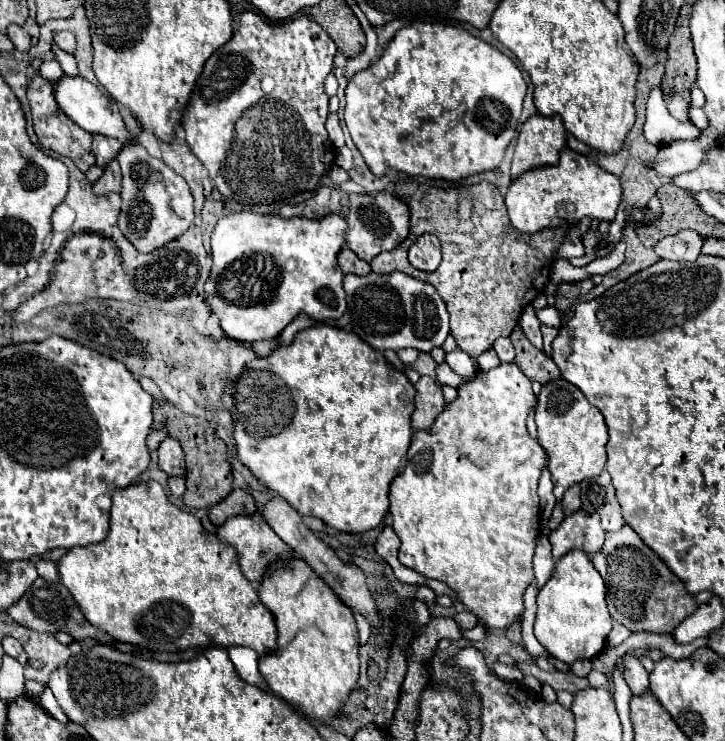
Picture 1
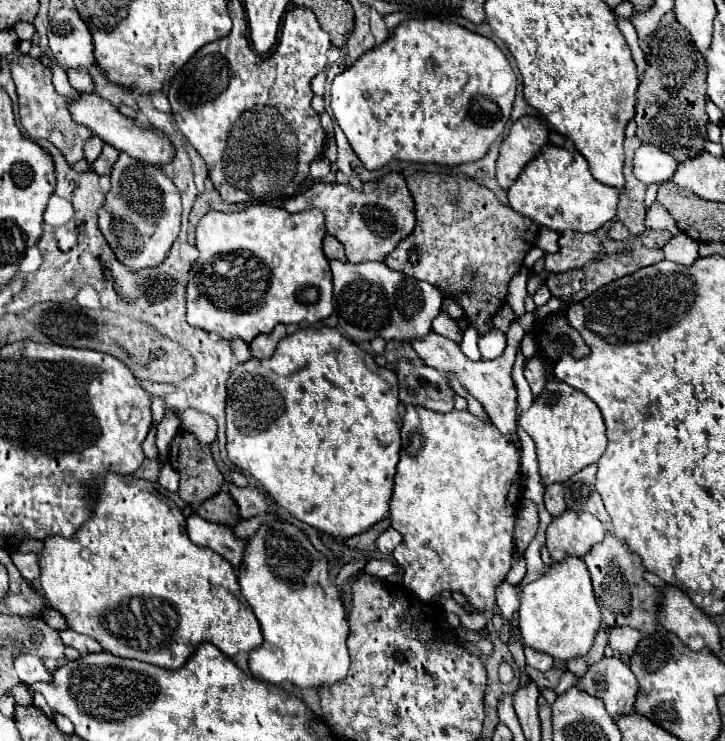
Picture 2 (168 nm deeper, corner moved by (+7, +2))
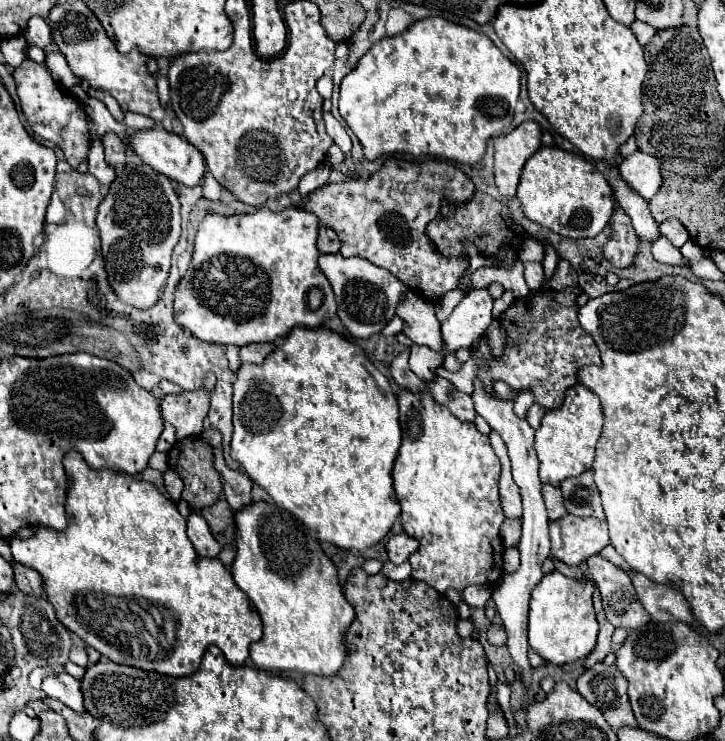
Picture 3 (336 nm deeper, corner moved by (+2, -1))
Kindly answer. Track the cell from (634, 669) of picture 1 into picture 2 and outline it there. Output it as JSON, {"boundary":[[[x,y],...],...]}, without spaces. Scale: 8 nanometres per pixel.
{"boundary":[[[602,658],[598,664],[592,664],[588,668],[588,672],[580,678],[578,688],[600,698],[606,704],[606,710],[610,716],[618,716],[618,714],[630,714],[634,712],[634,702],[638,696],[638,682],[630,670],[628,664],[624,664],[620,658]]]}

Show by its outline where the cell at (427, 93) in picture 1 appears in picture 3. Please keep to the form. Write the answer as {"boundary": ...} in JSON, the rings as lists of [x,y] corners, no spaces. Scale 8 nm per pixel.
{"boundary":[[[429,17],[413,23],[399,35],[383,37],[359,59],[357,67],[341,81],[339,111],[361,141],[369,161],[383,155],[409,153],[413,157],[433,155],[455,163],[475,165],[485,155],[487,141],[511,125],[515,103],[519,99],[519,79],[521,71],[487,35],[455,25],[443,17]]]}

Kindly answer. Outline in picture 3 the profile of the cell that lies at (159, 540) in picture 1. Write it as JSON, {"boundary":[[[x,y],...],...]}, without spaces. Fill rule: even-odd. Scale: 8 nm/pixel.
{"boundary":[[[75,449],[65,453],[63,467],[69,477],[65,501],[67,527],[57,531],[53,527],[35,525],[31,539],[11,539],[13,559],[41,575],[57,619],[103,657],[119,665],[187,677],[199,669],[207,645],[217,645],[231,665],[243,665],[249,657],[249,645],[261,639],[261,617],[219,559],[195,555],[185,533],[187,521],[179,515],[177,505],[147,481],[89,467]],[[91,615],[95,615],[95,619],[105,615],[105,623],[91,625]]]}

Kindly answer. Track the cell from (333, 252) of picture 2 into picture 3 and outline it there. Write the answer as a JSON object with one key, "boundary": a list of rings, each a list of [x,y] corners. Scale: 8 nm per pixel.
{"boundary":[[[319,225],[319,237],[317,237],[317,249],[321,253],[337,253],[339,251],[339,237],[331,227]]]}

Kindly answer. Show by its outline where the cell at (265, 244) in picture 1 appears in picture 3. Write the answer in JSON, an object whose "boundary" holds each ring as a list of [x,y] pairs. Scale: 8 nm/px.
{"boundary":[[[287,207],[279,213],[257,209],[251,215],[207,215],[197,229],[193,259],[185,277],[175,289],[175,321],[193,337],[217,345],[275,343],[293,327],[319,327],[335,317],[337,305],[327,277],[317,269],[317,217],[301,207]]]}

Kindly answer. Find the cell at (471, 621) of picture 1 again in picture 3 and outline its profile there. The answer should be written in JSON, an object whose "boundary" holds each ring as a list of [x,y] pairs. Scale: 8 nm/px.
{"boundary":[[[493,623],[493,625],[489,627],[489,631],[487,631],[487,639],[489,639],[489,643],[493,643],[493,645],[505,645],[505,643],[507,643],[507,631],[505,631],[505,627]]]}

